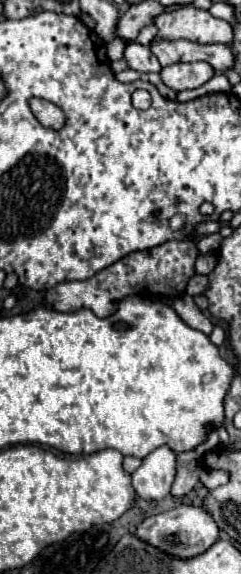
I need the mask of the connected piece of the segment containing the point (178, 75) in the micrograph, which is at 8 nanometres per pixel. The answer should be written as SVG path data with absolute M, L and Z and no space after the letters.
M197 61L197 63L167 65L161 69L159 75L169 89L187 91L187 89L197 89L197 87L205 85L215 75L215 71L209 63Z

